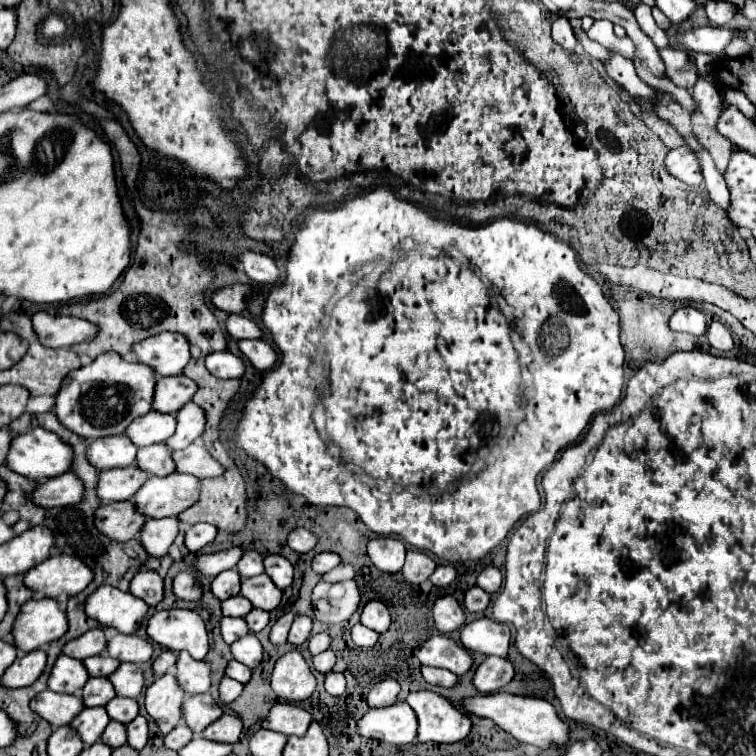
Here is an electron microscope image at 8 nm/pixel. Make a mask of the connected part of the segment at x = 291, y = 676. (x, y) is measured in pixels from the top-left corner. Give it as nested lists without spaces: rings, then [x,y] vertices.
[[[292,650],[278,658],[272,672],[272,690],[286,702],[298,702],[312,696],[316,678],[300,652]]]

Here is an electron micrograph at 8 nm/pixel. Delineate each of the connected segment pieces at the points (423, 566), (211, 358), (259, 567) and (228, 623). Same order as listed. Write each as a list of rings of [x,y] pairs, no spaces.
[[[408,550],[406,564],[402,568],[402,576],[412,584],[420,584],[430,578],[434,568],[436,568],[436,562],[428,554],[420,550]]]
[[[228,350],[208,354],[206,366],[218,378],[242,378],[244,370],[246,370],[244,360],[232,352],[228,352]]]
[[[246,550],[244,556],[240,558],[240,562],[236,564],[240,576],[250,578],[250,576],[258,576],[264,572],[264,556],[256,550]]]
[[[230,616],[222,618],[222,622],[220,622],[220,632],[222,632],[222,638],[224,638],[228,644],[232,644],[232,642],[236,642],[238,638],[250,634],[248,624],[246,624],[244,618],[230,618]]]

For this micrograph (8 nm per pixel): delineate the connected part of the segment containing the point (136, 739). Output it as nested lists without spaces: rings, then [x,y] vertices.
[[[136,716],[128,726],[128,744],[136,750],[142,750],[148,742],[148,722],[144,716]]]

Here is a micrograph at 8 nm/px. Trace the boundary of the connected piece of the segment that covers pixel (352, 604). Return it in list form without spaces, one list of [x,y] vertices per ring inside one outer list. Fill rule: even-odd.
[[[354,580],[328,584],[318,582],[312,592],[314,618],[324,624],[346,622],[360,604],[360,588]]]

